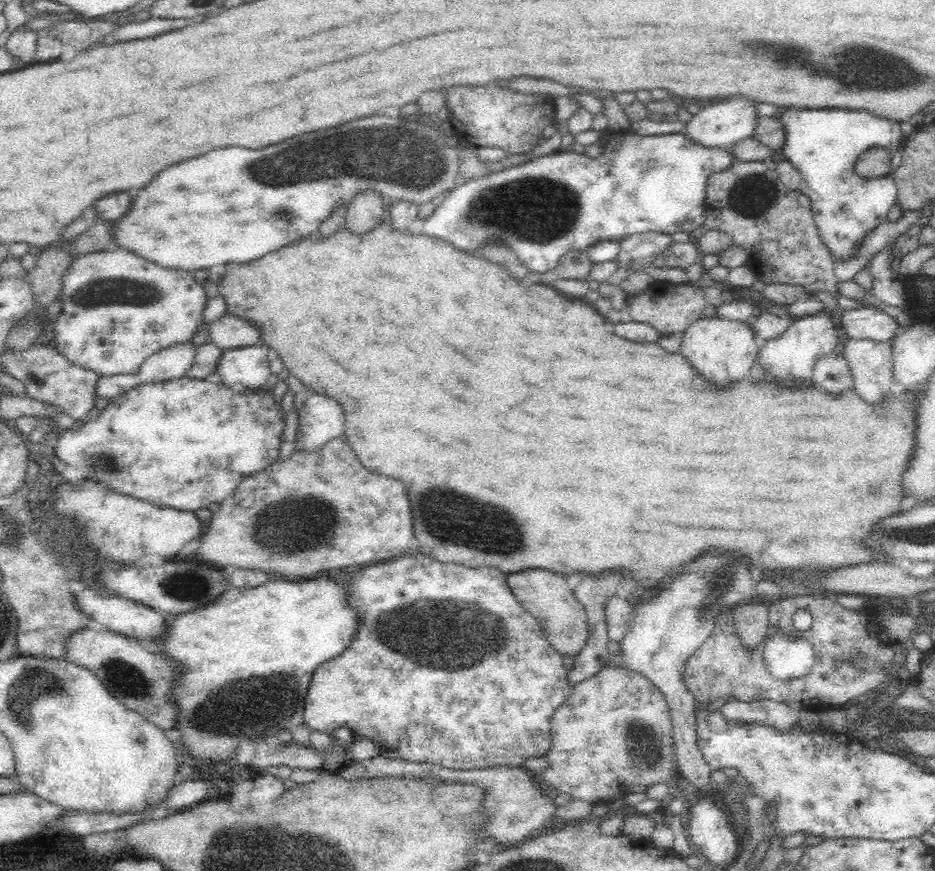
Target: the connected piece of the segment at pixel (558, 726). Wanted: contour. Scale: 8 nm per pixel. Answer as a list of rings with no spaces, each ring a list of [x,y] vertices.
[[[612,662],[602,672],[575,684],[569,700],[552,716],[552,735],[556,748],[548,754],[552,768],[542,776],[549,786],[572,797],[606,803],[608,796],[625,794],[631,784],[647,787],[672,780],[674,769],[674,723],[667,695],[640,670]]]

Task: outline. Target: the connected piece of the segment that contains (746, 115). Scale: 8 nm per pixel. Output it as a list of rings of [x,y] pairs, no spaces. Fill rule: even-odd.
[[[744,93],[734,94],[709,102],[699,114],[693,116],[686,126],[686,133],[702,142],[705,146],[728,147],[753,137],[760,126],[760,108],[758,102],[745,96]]]

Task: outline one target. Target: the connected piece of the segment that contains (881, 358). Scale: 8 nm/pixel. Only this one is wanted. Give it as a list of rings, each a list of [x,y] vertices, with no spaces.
[[[852,339],[845,342],[843,353],[847,359],[854,388],[862,398],[881,398],[892,386],[892,343],[872,339]]]

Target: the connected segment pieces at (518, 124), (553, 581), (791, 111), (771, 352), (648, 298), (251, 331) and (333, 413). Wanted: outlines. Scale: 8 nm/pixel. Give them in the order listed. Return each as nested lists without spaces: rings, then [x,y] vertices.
[[[488,82],[450,86],[446,103],[450,105],[451,115],[448,120],[456,139],[476,146],[498,146],[506,155],[524,155],[545,142],[542,132],[544,128],[554,126],[557,116],[555,100],[546,94],[527,94]]]
[[[531,569],[509,574],[509,582],[518,601],[539,618],[552,646],[566,658],[576,658],[588,646],[592,636],[586,609],[574,598],[563,575],[543,569]]]
[[[789,108],[783,115],[786,123],[788,139],[781,148],[784,160],[791,162],[801,174],[801,184],[798,191],[810,198],[810,207],[807,210],[814,228],[819,234],[819,239],[828,249],[835,262],[852,262],[858,260],[860,252],[866,246],[866,240],[872,230],[880,227],[888,221],[888,212],[897,202],[898,186],[890,178],[864,178],[858,174],[856,164],[862,154],[866,154],[872,148],[883,148],[890,154],[891,164],[896,168],[901,163],[902,140],[901,124],[884,121],[872,117],[867,113],[850,112],[841,109],[809,110]]]
[[[828,310],[796,317],[790,324],[790,328],[778,338],[762,340],[758,362],[763,366],[767,377],[774,380],[778,376],[780,380],[790,382],[809,382],[812,365],[820,356],[833,351],[839,344],[838,322]]]
[[[652,283],[632,295],[627,310],[632,321],[646,320],[648,324],[666,334],[680,334],[692,319],[699,317],[706,307],[702,287],[690,283]]]
[[[230,312],[210,322],[209,332],[211,340],[224,350],[266,343],[258,323]]]
[[[311,392],[300,410],[300,442],[298,447],[312,450],[330,439],[343,436],[344,408],[334,397]]]

